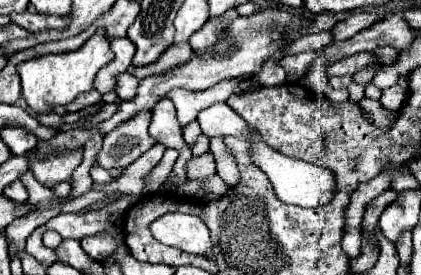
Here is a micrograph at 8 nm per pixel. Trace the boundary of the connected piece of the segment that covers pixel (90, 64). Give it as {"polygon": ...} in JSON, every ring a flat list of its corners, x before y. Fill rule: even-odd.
{"polygon":[[97,32,87,40,87,44,75,52,65,52,65,54,47,54,41,58,33,58,29,62,21,62,17,66,17,72,21,76,21,86,23,86,23,98,27,106,35,114,47,114,55,112,59,106,71,104,77,96,87,94,93,88,97,72,107,66,113,60,113,52,109,48,109,40]]}

